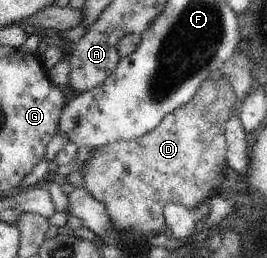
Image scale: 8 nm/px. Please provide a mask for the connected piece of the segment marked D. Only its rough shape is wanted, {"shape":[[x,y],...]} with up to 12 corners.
{"shape":[[204,79],[151,131],[90,150],[83,187],[120,230],[217,194],[234,104]]}

